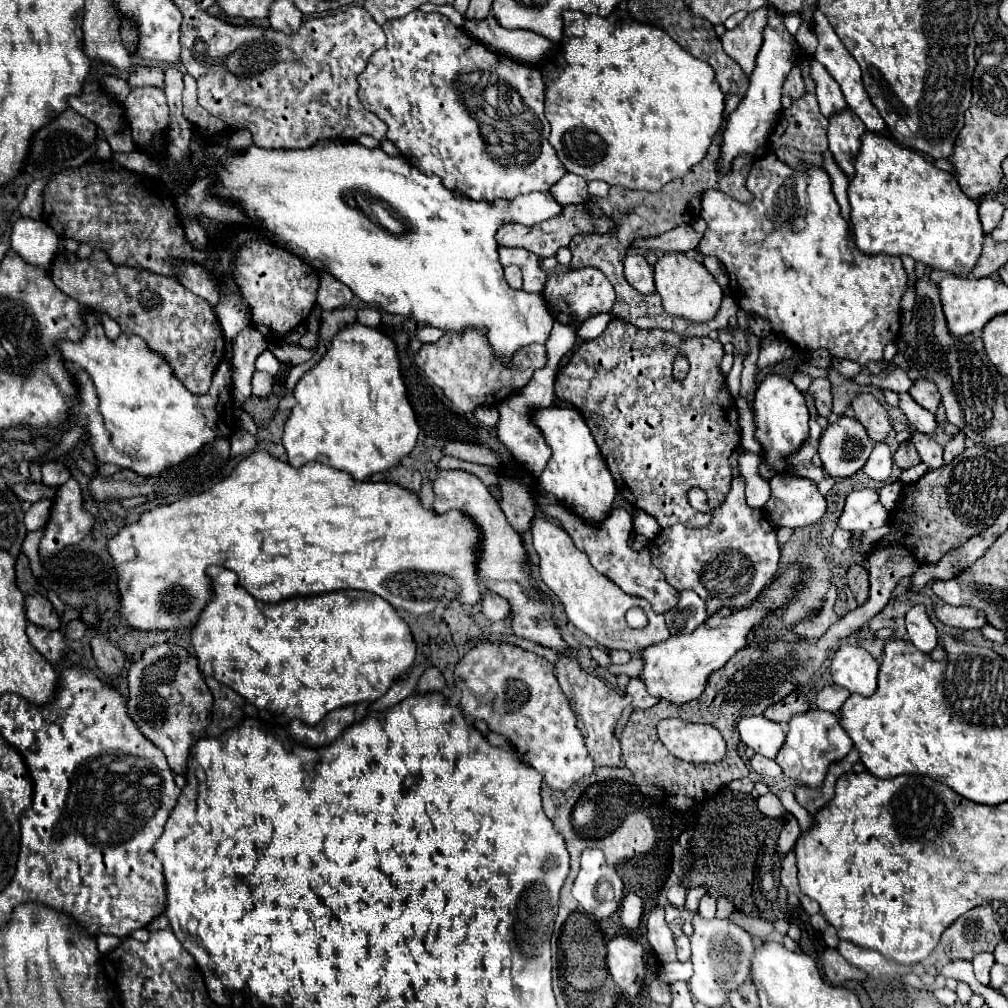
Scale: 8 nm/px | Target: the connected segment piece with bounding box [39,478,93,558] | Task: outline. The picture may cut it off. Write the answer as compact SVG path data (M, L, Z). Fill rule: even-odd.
M69 478L63 486L59 486L55 506L51 508L51 520L47 524L45 536L41 538L39 554L55 556L67 544L81 542L83 536L91 530L93 518L83 510L83 496L79 482Z

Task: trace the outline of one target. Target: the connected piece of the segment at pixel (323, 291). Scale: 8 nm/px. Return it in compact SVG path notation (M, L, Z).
M321 272L319 274L319 290L317 290L317 304L323 310L333 310L333 308L341 308L345 304L349 304L349 300L353 298L351 288L347 288L345 284L339 284L339 280L335 280L331 274Z

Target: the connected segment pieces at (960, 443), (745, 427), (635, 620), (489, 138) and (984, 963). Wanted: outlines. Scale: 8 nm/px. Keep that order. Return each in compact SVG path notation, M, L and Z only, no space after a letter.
M959 432L957 436L953 436L947 444L945 444L945 454L943 454L943 460L945 464L949 464L957 454L961 454L965 450L965 436L963 432Z
M737 396L735 404L737 404L737 412L739 412L739 426L741 426L741 442L743 442L743 446L747 450L755 452L755 454L761 454L761 448L753 438L753 412L751 412L749 400L745 396Z
M631 608L625 618L627 618L627 624L629 624L631 628L643 628L643 626L647 624L647 616L643 614L641 608Z
M415 10L409 12L403 18L395 18L389 20L383 26L383 32L387 36L387 42L383 48L379 48L367 62L367 68L359 74L359 100L363 102L363 106L373 112L377 118L381 118L387 124L387 138L401 150L401 154L407 158L409 164L413 164L415 168L419 168L423 174L435 174L443 180L443 186L449 188L451 192L459 192L471 200L483 200L487 204L493 204L495 200L513 200L519 194L531 194L531 192L547 192L553 184L557 184L567 170L563 168L561 160L557 158L555 148L549 144L549 122L543 114L543 104L545 104L545 82L543 76L539 72L539 68L529 66L529 64L521 64L511 60L509 56L503 56L501 52L489 50L485 44L481 44L479 40L471 38L463 28L457 28L455 24L451 24L451 20L439 12L423 12L423 10Z
M979 952L971 964L973 964L973 970L975 970L975 976L981 984L989 984L989 968L993 964L993 954L991 952Z

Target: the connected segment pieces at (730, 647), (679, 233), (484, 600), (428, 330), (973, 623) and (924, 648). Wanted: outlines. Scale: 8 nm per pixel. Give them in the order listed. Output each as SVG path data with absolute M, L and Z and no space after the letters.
M789 568L783 576L779 576L775 580L775 584L771 584L769 588L765 588L761 592L761 596L765 596L765 600L757 598L757 602L751 608L733 612L727 618L711 616L699 628L695 628L695 632L691 632L691 634L677 634L665 642L647 646L641 652L643 670L639 674L639 678L647 686L647 692L651 696L655 696L659 700L667 700L671 704L685 704L689 700L697 700L705 690L709 676L715 670L723 668L737 650L745 648L747 632L753 626L757 626L765 616L769 616L773 610L783 608L787 604L787 600L795 596L795 586L799 582L803 582L805 578L807 578L807 574L801 572L799 568Z
M677 226L659 236L649 236L641 240L635 238L631 246L641 250L653 250L653 252L689 252L697 248L699 240L701 234L697 234L691 226Z
M483 590L481 596L481 612L487 620L491 622L499 622L503 618L509 616L509 604L505 598L501 598L499 594L495 594L493 590Z
M425 326L417 332L417 338L423 342L423 344L431 344L431 342L437 342L445 332L439 330L439 328L431 328L431 326Z
M941 606L935 610L937 618L947 624L947 626L955 626L961 630L981 630L983 626L987 626L987 616L983 612L975 612L975 608L957 608L957 606Z
M915 604L907 612L907 634L909 642L915 644L921 652L931 652L937 646L937 630L929 620L923 604Z

